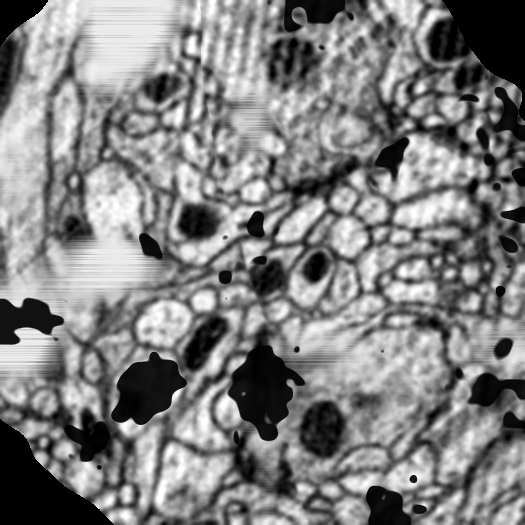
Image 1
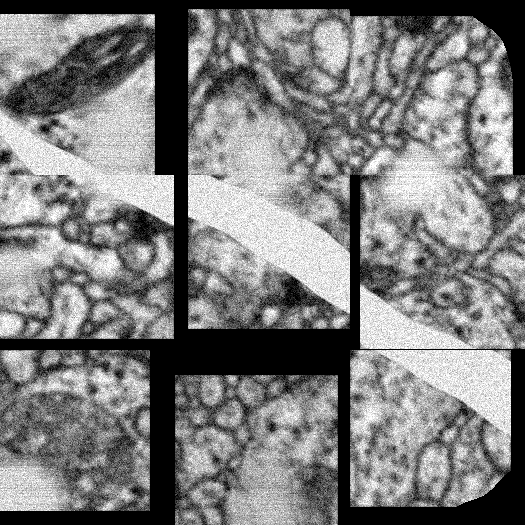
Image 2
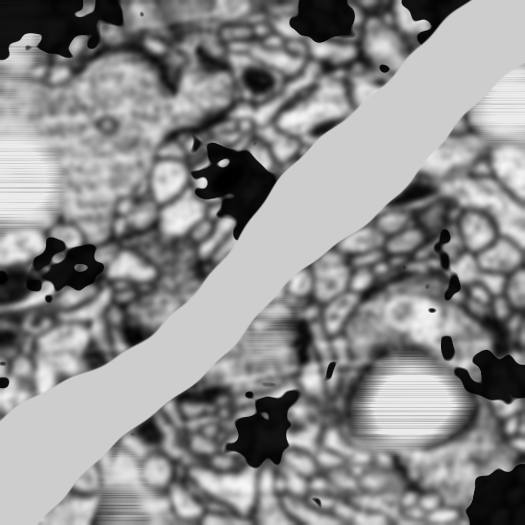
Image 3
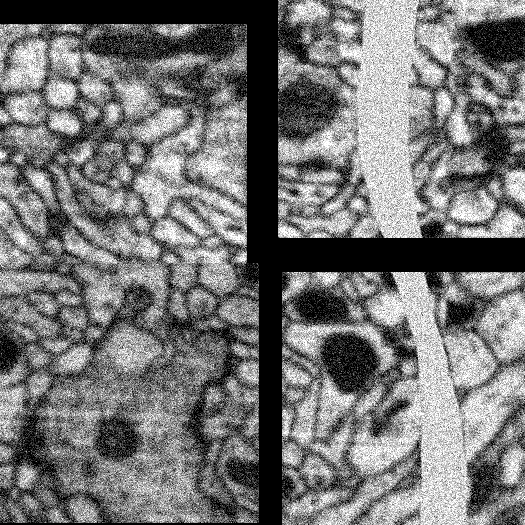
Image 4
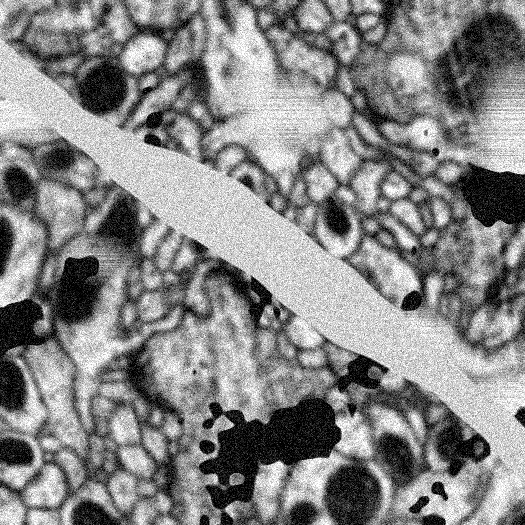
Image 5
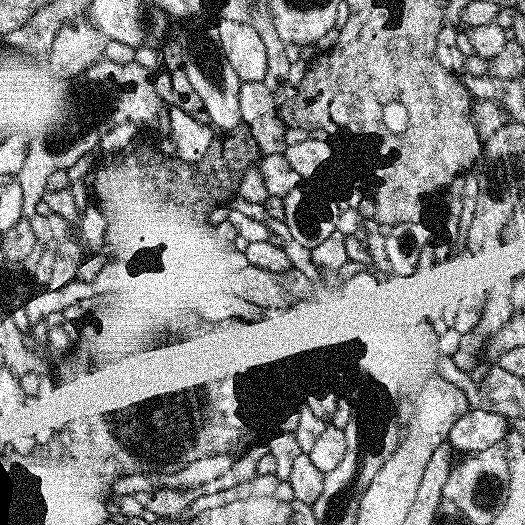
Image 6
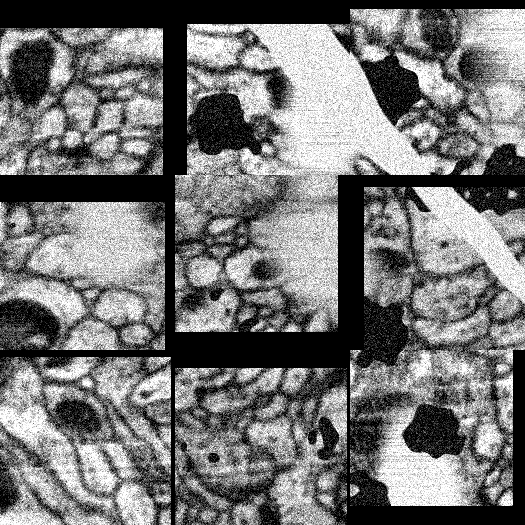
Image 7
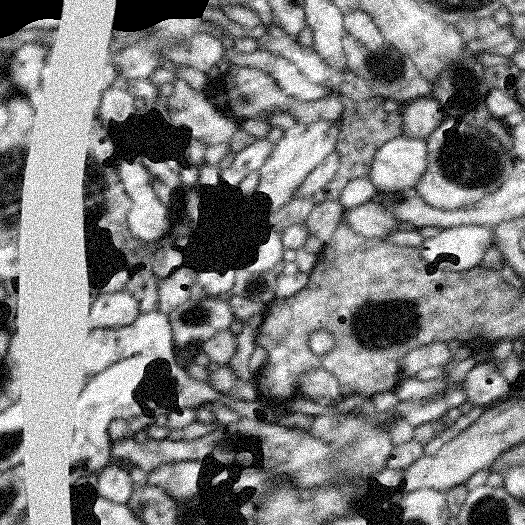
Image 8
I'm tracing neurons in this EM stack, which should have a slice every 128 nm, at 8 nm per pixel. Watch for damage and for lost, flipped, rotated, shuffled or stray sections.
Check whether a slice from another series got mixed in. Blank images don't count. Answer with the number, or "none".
2

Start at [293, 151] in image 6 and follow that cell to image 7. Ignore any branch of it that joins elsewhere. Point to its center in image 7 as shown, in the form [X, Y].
[203, 272]

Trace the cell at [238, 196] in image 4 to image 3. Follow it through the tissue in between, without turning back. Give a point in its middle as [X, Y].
[51, 131]

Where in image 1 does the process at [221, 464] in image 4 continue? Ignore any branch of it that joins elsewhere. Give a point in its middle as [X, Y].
[167, 83]

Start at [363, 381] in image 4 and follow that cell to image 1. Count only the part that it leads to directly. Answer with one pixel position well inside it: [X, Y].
[201, 228]

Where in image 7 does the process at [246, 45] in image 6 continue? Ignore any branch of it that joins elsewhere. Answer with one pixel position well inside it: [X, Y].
[93, 345]

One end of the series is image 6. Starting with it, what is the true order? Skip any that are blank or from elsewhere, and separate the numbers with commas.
6, 3, 5, 7, 8, 1, 4

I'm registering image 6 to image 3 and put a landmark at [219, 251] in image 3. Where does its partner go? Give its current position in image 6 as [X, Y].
[237, 217]

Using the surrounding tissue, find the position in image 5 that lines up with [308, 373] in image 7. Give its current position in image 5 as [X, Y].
[396, 172]

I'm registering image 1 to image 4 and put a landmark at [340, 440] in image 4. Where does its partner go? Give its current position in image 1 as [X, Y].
[152, 159]

